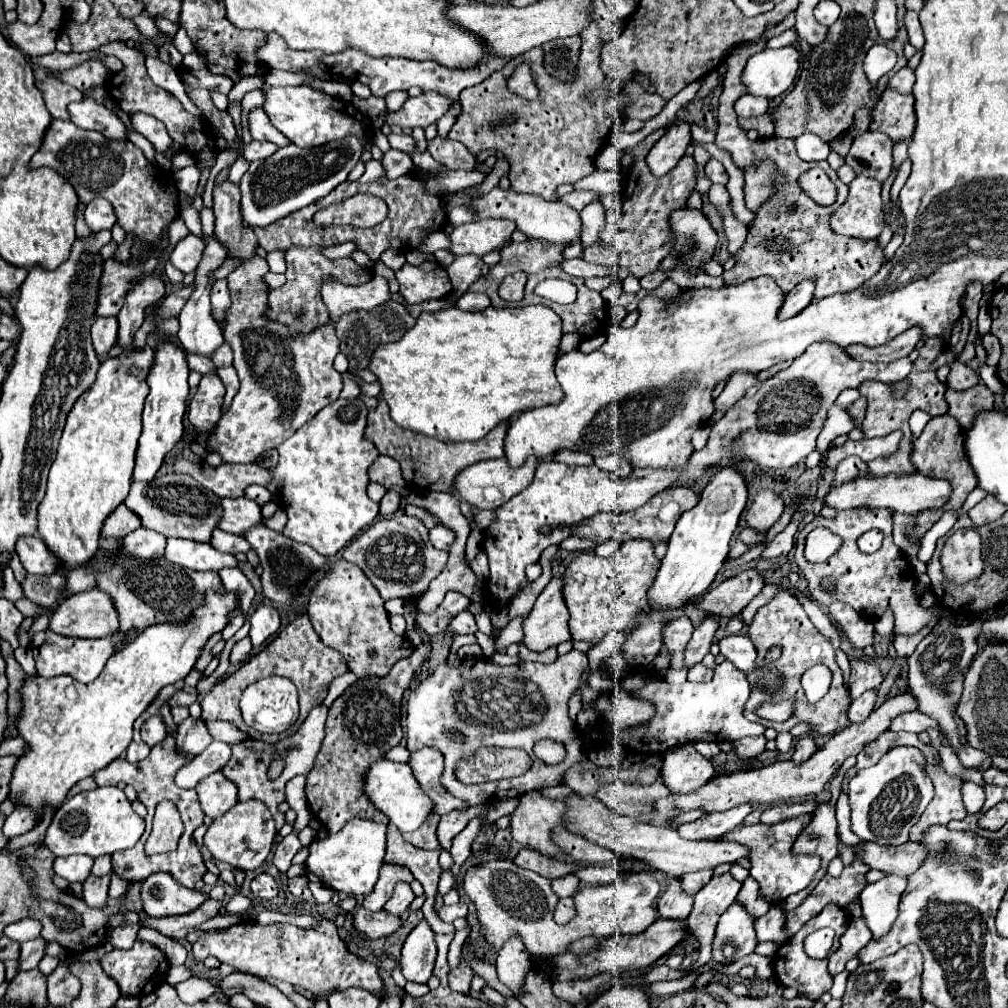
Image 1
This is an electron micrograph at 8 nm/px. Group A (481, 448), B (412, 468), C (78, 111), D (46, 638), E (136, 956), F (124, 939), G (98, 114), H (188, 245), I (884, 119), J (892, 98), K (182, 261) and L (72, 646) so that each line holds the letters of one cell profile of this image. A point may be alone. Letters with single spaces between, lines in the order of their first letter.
A B
C G
D L
E
F
H K
I J

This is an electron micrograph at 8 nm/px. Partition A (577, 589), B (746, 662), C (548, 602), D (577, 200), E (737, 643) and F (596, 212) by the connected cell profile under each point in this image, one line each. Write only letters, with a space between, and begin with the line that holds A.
A
B E
C
D
F

